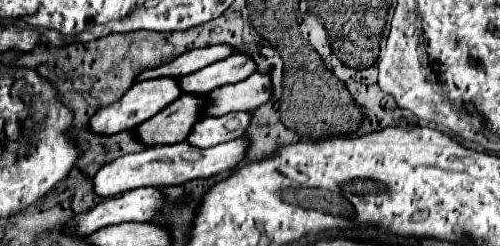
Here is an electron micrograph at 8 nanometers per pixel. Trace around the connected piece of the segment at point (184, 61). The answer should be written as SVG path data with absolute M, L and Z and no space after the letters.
M212 45L206 49L194 49L194 51L186 51L180 57L176 57L174 61L170 61L168 65L162 65L158 69L152 71L144 71L144 75L138 81L144 79L154 79L154 77L164 77L164 75L176 75L176 77L184 77L190 75L210 63L216 63L220 59L226 59L230 53L234 53L232 45Z

